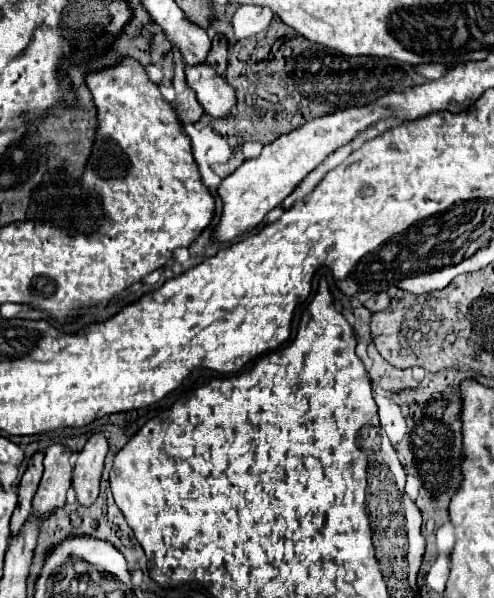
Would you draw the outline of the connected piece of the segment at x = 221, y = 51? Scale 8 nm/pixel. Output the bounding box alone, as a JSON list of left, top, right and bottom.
[207,36,227,74]

